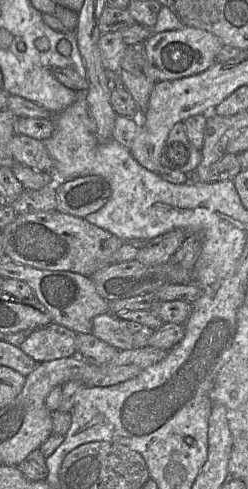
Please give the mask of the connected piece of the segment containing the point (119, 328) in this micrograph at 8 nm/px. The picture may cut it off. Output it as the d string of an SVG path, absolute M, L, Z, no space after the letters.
M105 313L93 319L92 334L119 351L130 350L133 346L133 333L120 323L112 313Z

